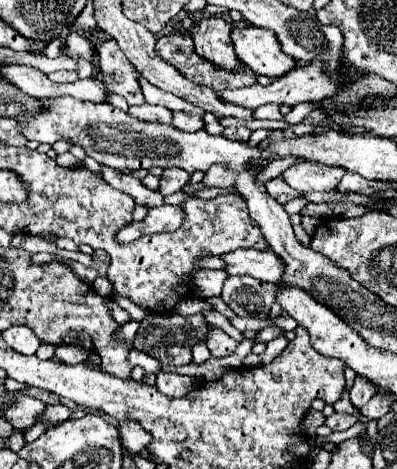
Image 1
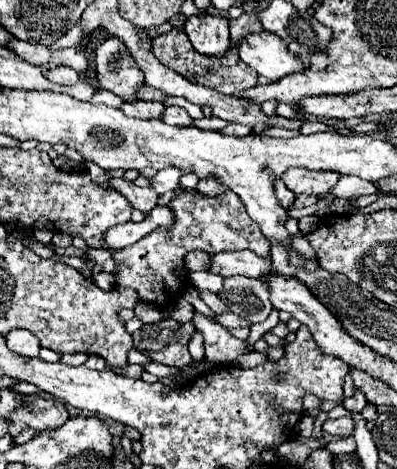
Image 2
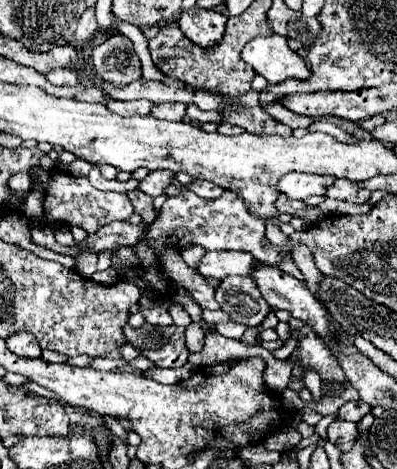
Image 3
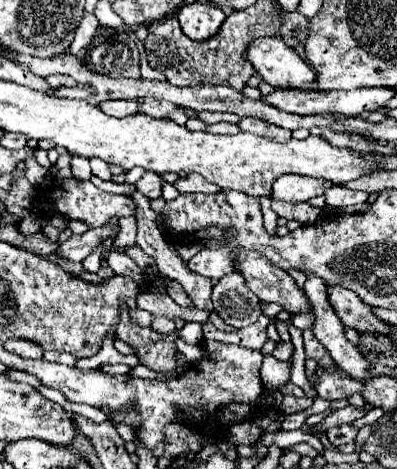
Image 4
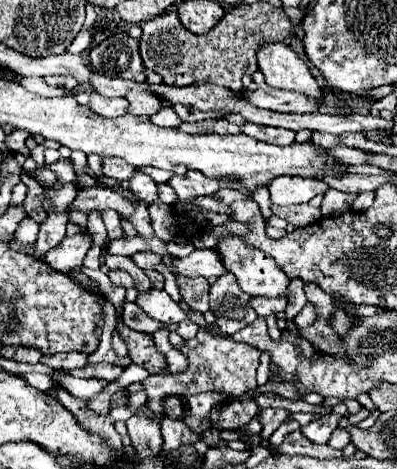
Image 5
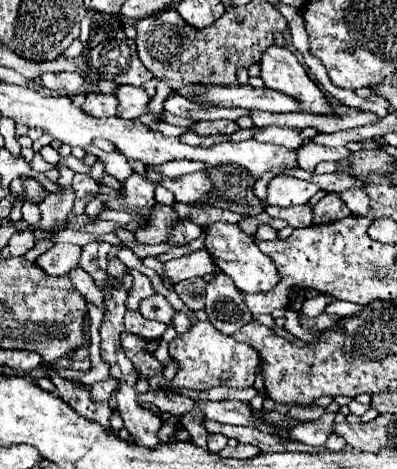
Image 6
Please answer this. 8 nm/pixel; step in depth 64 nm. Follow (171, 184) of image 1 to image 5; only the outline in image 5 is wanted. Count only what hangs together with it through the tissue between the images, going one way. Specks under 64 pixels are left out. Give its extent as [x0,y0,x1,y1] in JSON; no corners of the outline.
[130,170,158,204]

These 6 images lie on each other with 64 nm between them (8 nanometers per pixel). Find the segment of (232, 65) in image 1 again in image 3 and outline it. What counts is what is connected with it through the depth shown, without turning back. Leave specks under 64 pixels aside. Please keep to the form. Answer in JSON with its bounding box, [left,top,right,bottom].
[178,6,226,46]

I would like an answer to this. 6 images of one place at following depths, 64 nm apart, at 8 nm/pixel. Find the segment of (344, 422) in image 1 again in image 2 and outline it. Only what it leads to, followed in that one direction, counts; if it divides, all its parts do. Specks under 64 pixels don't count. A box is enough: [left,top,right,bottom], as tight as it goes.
[324,416,354,438]

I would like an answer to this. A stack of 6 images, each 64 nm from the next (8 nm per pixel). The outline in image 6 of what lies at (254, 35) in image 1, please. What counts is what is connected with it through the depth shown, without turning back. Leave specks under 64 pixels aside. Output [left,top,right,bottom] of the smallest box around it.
[260,46,334,116]

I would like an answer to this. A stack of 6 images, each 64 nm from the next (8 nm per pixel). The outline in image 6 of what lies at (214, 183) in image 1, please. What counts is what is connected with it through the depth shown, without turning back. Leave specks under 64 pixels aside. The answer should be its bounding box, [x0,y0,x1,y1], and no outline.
[160,172,212,204]

